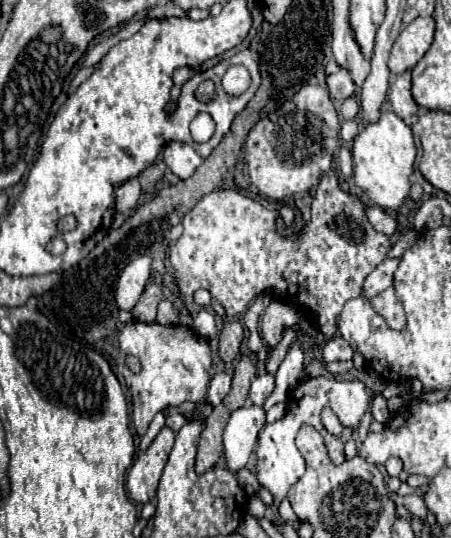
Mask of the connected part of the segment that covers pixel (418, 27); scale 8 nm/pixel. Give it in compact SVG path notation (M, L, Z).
M416 18L400 32L388 62L392 74L412 70L420 62L434 40L434 26L434 18Z

